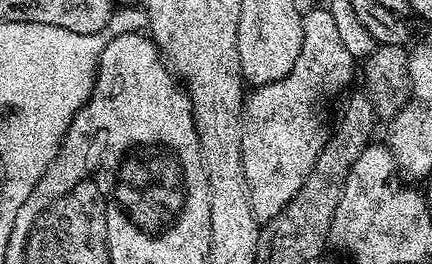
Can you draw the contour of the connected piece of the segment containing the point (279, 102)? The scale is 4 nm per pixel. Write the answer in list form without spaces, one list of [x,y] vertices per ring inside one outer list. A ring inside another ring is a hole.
[[[333,31],[329,38],[318,44],[304,42],[296,64],[287,76],[271,84],[256,86],[252,95],[250,92],[246,96],[241,153],[247,192],[252,201],[258,200],[259,195],[279,195],[282,191],[293,196],[301,189],[325,142],[324,132],[319,132],[319,123],[315,120],[315,98],[326,87],[339,87],[349,82],[354,71],[356,74],[356,60],[341,43],[340,34]]]

